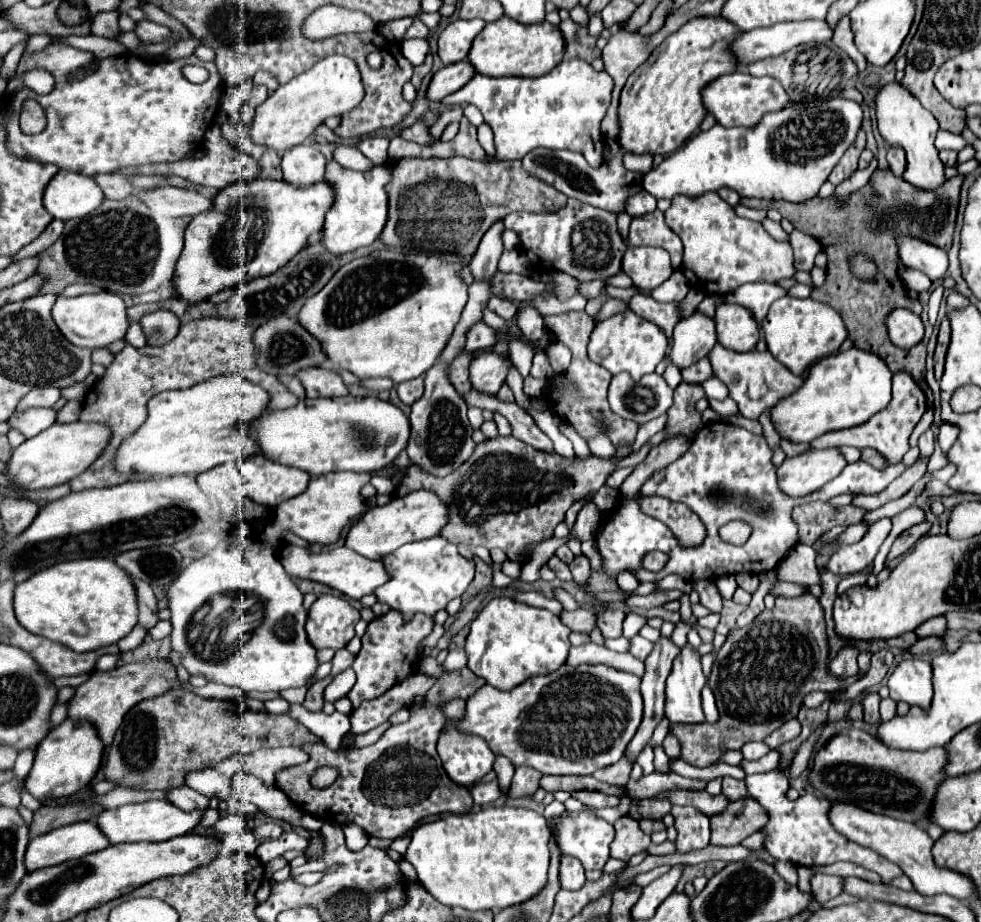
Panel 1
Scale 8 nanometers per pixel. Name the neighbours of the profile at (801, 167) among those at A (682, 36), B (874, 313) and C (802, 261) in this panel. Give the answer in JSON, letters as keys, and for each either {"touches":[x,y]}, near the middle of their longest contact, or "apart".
{"A":{"touches":[682,144]},"B":{"touches":[789,201]},"C":"apart"}

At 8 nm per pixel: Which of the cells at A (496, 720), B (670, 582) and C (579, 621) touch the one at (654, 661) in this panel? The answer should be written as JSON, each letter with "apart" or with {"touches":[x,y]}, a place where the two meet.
{"A":{"touches":[642,715]},"B":"apart","C":"apart"}

